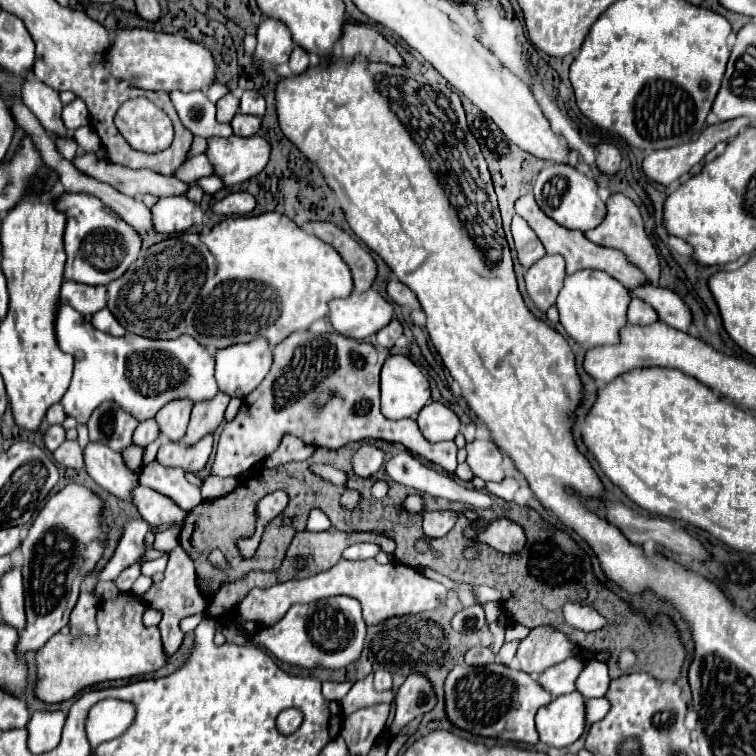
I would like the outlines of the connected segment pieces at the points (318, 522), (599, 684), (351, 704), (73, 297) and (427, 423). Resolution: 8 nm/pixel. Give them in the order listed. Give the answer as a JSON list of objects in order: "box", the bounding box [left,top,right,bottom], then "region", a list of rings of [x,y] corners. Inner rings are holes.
[{"box":[308,508,330,532],"region":[[[312,508],[308,514],[308,530],[310,532],[322,532],[330,528],[330,520],[328,516],[320,510],[320,508]]]},{"box":[576,658,610,700],"region":[[[596,658],[588,660],[586,666],[582,668],[582,672],[578,674],[576,680],[576,690],[588,700],[588,698],[600,698],[606,694],[610,684],[610,676],[608,676],[608,668],[604,662],[598,662]]]},{"box":[340,676,380,714],"region":[[[366,676],[366,680],[358,680],[356,684],[352,684],[350,692],[344,696],[344,700],[340,700],[340,706],[344,710],[344,714],[352,714],[360,708],[368,708],[368,706],[374,706],[380,696],[376,694],[374,686],[372,686],[372,676]]]},{"box":[60,282,106,314],"region":[[[64,282],[60,292],[60,302],[72,306],[80,314],[96,314],[98,310],[106,308],[106,288]]]},{"box":[418,402,460,442],"region":[[[430,402],[418,414],[418,428],[428,442],[444,442],[456,438],[460,432],[460,420],[442,402]]]}]

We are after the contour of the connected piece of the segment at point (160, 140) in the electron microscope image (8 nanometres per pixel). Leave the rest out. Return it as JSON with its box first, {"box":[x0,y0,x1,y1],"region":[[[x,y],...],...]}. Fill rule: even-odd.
{"box":[114,98,170,152],"region":[[[134,98],[124,102],[114,122],[120,134],[128,140],[128,144],[132,144],[132,148],[144,152],[160,152],[170,146],[170,118],[146,98]]]}

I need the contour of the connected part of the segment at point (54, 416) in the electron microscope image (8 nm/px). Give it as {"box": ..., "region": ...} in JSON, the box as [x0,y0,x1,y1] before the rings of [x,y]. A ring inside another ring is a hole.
{"box":[46,404,66,424],"region":[[[62,404],[50,406],[50,410],[46,414],[46,420],[48,420],[48,424],[62,424],[66,420],[66,412],[64,412]]]}

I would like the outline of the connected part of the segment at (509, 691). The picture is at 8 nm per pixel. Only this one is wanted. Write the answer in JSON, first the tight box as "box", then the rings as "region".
{"box":[444,662,552,746],"region":[[[462,662],[448,674],[444,682],[444,700],[446,718],[456,728],[484,738],[500,738],[534,746],[538,742],[534,714],[540,706],[548,704],[552,696],[546,694],[546,690],[532,676],[510,670],[498,662],[482,668],[472,668]]]}

